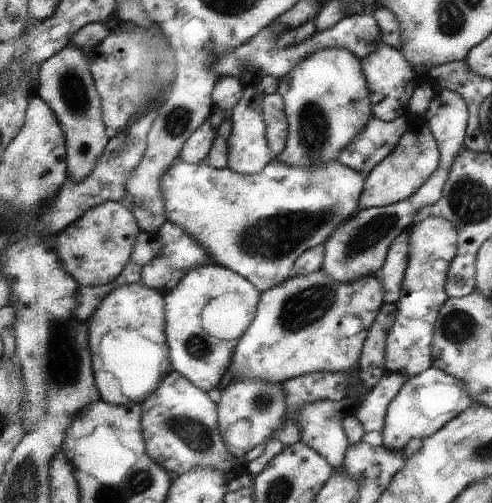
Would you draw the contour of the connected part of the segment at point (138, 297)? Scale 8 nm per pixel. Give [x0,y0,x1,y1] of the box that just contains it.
[88,282,173,405]

